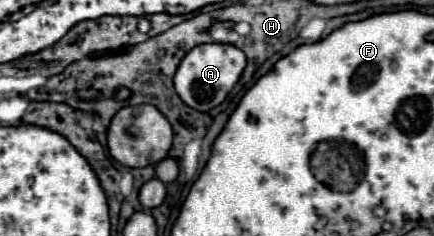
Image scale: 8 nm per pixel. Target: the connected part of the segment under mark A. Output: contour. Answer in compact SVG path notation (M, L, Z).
M221 43L199 45L199 47L193 47L181 59L177 73L173 77L175 91L189 107L197 111L209 111L219 103L223 103L223 99L229 95L233 85L239 81L243 69L245 69L245 53L235 45L221 45Z

